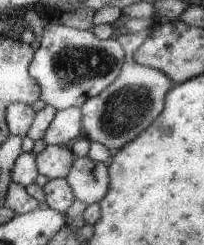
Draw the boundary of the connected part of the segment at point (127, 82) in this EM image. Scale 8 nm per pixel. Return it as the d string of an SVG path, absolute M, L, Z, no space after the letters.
M152 28L121 34L117 39L126 51L126 62L121 75L99 95L88 99L80 108L83 112L83 127L91 141L98 141L107 149L123 150L128 143L143 134L151 123L163 113L169 91L176 86L164 71L144 66L136 60L136 51L147 41Z

